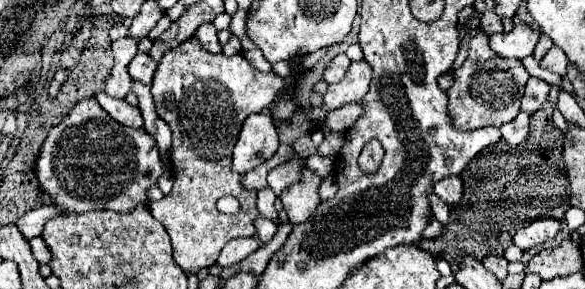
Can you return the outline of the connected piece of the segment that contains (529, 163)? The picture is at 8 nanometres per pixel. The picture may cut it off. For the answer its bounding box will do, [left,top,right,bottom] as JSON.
[419,87,569,263]

